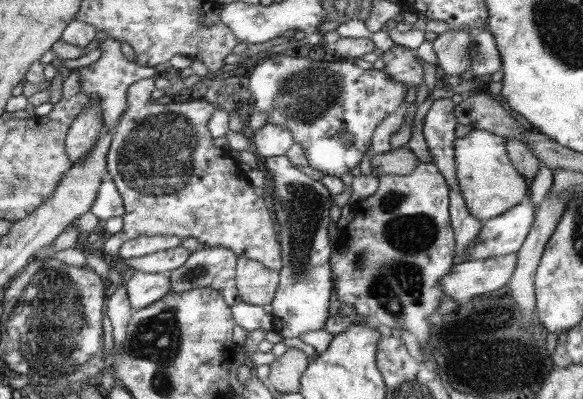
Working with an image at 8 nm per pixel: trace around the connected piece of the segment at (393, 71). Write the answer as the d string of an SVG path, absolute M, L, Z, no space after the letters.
M394 43L388 51L380 52L379 57L385 62L383 70L393 80L411 85L416 90L424 82L424 68L416 59L416 50Z

